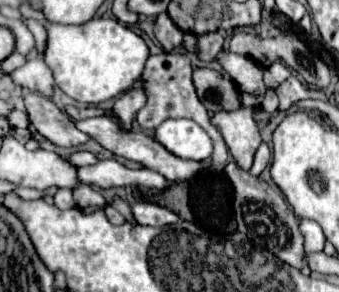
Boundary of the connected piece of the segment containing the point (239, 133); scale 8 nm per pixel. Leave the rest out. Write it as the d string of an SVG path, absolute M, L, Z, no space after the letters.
M238 108L232 112L216 112L212 124L224 136L230 154L242 170L250 170L254 152L260 146L260 130L254 120L254 108Z

